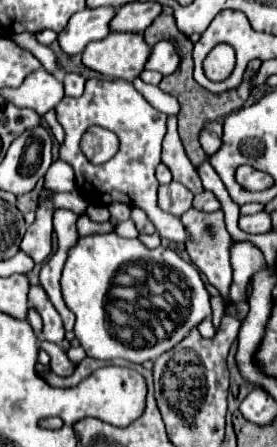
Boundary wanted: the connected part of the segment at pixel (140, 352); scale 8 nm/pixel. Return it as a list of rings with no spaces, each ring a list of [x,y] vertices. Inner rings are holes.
[[[114,232],[110,234],[92,234],[92,236],[84,236],[78,240],[78,244],[70,250],[70,256],[64,264],[62,270],[62,294],[64,294],[64,302],[66,306],[74,312],[76,316],[76,326],[74,326],[74,334],[80,340],[80,346],[86,350],[88,356],[98,358],[98,360],[114,360],[114,358],[124,358],[128,362],[136,362],[142,364],[146,360],[154,360],[158,358],[162,352],[174,348],[182,336],[186,336],[186,332],[190,332],[190,328],[194,328],[200,320],[204,320],[212,313],[210,304],[210,294],[205,288],[204,282],[200,280],[200,272],[198,268],[194,268],[194,264],[182,260],[174,250],[158,246],[154,250],[148,250],[142,246],[140,240],[130,240],[130,238],[122,238]],[[136,262],[156,262],[160,266],[172,268],[180,274],[184,274],[184,280],[190,288],[190,306],[188,306],[188,314],[184,316],[184,320],[174,328],[172,336],[158,340],[158,338],[146,338],[146,330],[138,328],[138,336],[134,336],[136,332],[132,332],[130,328],[122,328],[114,324],[114,318],[108,310],[108,290],[112,288],[112,280],[114,276],[126,266],[126,264],[136,264]]]

